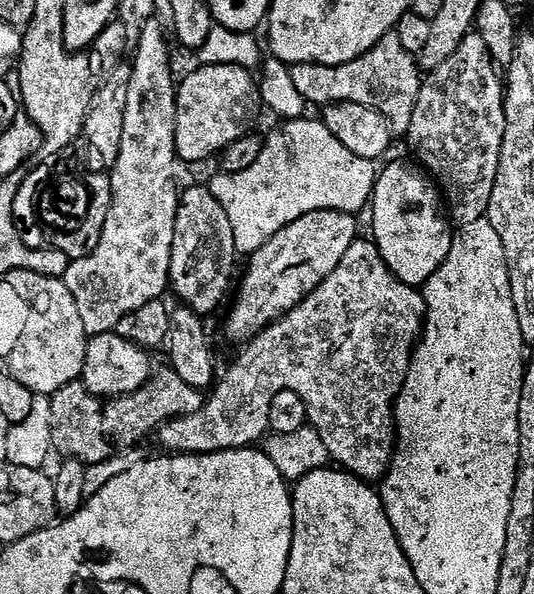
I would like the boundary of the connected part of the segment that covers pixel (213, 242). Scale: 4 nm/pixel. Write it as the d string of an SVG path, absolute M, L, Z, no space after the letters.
M209 185L190 186L181 191L178 203L178 227L174 233L174 262L170 265L170 280L172 290L179 294L181 301L200 315L210 316L210 313L221 304L230 290L230 277L234 274L234 229L232 220L228 220L228 212L216 200Z

